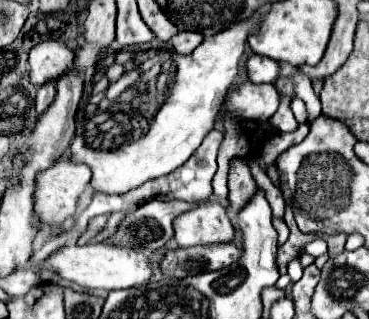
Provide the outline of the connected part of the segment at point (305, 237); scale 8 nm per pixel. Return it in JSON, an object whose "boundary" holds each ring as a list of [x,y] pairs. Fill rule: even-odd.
{"boundary":[[[286,208],[284,222],[286,222],[288,228],[290,228],[290,238],[288,238],[288,242],[282,244],[277,251],[276,266],[278,266],[278,272],[280,272],[280,274],[286,274],[286,264],[288,264],[292,258],[300,256],[302,248],[304,248],[310,240],[314,240],[318,237],[318,234],[304,234],[304,232],[300,232],[300,230],[296,228],[292,208]]]}

